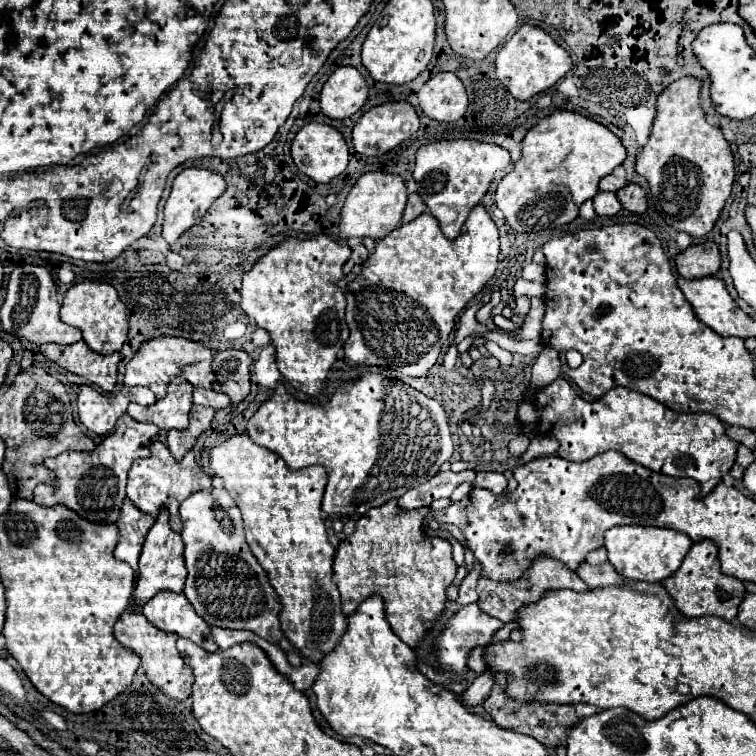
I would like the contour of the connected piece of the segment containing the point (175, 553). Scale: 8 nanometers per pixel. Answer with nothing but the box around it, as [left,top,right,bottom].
[132,510,186,612]

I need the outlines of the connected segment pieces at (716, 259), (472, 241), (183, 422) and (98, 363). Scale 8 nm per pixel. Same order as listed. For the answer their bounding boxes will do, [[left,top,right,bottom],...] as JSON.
[[676,240,720,280],[344,206,498,378],[128,378,192,430],[40,340,120,392]]

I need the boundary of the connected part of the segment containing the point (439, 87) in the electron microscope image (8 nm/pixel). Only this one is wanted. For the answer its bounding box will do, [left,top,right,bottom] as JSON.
[418,72,468,122]

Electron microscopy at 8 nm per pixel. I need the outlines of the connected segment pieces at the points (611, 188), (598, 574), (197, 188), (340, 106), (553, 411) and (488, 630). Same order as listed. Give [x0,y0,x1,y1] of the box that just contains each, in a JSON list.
[[600,176,628,192],[578,562,626,588],[162,168,226,244],[320,66,368,120],[536,376,738,494],[434,604,504,674]]

